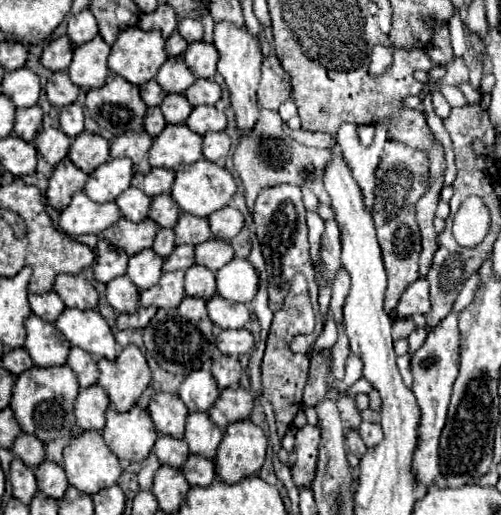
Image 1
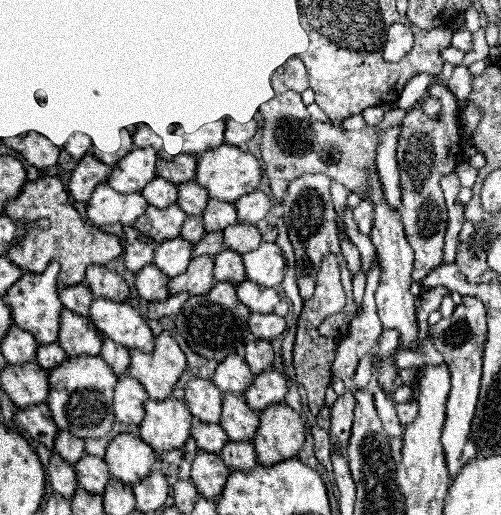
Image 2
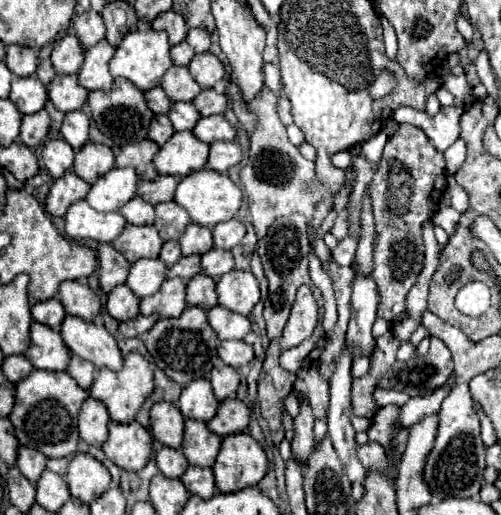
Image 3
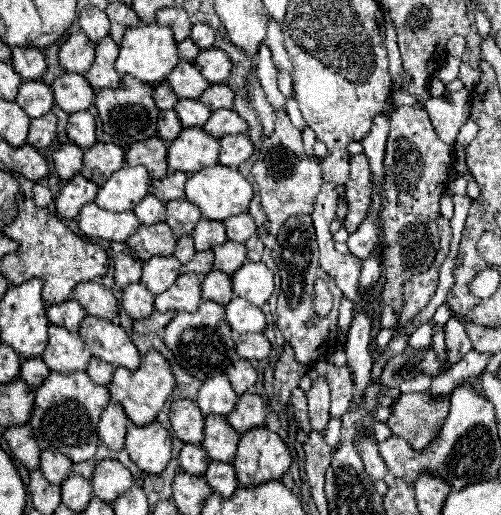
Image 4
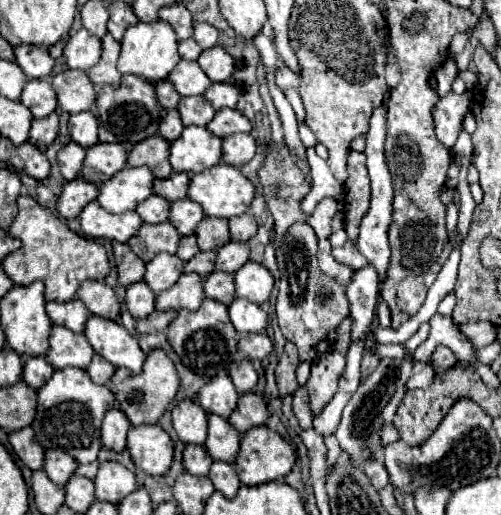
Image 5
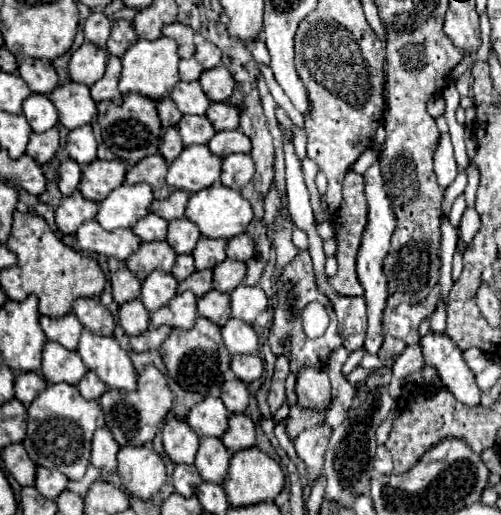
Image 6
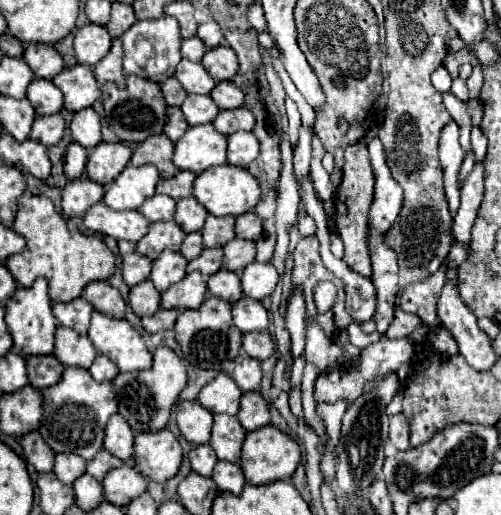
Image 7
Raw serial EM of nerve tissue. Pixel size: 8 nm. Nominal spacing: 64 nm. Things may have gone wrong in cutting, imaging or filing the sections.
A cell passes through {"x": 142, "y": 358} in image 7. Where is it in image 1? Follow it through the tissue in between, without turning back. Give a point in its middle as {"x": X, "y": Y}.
{"x": 85, "y": 329}

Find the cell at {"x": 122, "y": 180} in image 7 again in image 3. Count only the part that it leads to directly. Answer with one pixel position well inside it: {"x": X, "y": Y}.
{"x": 111, "y": 192}

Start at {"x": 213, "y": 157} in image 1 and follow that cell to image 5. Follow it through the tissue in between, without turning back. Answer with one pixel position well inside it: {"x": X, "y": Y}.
{"x": 238, "y": 149}

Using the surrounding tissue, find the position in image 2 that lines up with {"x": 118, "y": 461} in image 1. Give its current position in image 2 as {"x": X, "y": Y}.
{"x": 154, "y": 451}

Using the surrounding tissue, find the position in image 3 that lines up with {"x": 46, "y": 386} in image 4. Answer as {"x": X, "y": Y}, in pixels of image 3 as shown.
{"x": 30, "y": 383}

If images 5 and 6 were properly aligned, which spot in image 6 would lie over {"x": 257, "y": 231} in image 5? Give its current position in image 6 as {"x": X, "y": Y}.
{"x": 251, "y": 253}

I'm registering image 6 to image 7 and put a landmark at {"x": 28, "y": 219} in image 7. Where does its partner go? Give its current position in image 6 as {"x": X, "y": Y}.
{"x": 22, "y": 234}

